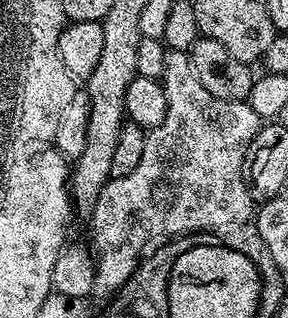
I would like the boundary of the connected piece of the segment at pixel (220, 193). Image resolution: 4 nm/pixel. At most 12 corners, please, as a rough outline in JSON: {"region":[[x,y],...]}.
{"region":[[165,55],[162,126],[92,207],[96,280],[254,216],[261,116]]}

